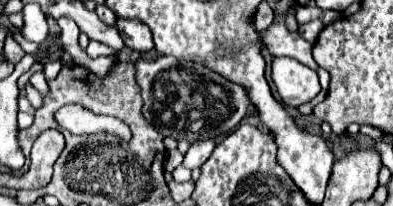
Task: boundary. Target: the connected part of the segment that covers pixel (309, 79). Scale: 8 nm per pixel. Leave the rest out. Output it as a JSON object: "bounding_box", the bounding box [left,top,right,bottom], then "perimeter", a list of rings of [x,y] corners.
{"bounding_box":[271,58,321,108],"perimeter":[[[291,58],[273,60],[271,80],[277,86],[277,92],[283,104],[293,106],[293,108],[313,100],[321,92],[317,72],[311,68],[303,68],[303,64]]]}

